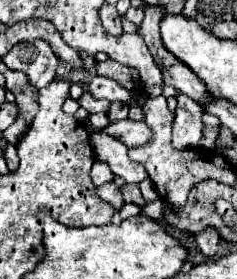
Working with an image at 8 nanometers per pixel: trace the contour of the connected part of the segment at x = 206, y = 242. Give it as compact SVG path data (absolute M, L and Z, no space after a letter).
M206 228L206 230L202 230L198 236L196 236L196 246L198 246L198 252L202 254L202 256L214 256L216 252L218 252L218 242L220 242L220 234L218 234L218 230L214 230L214 228Z

